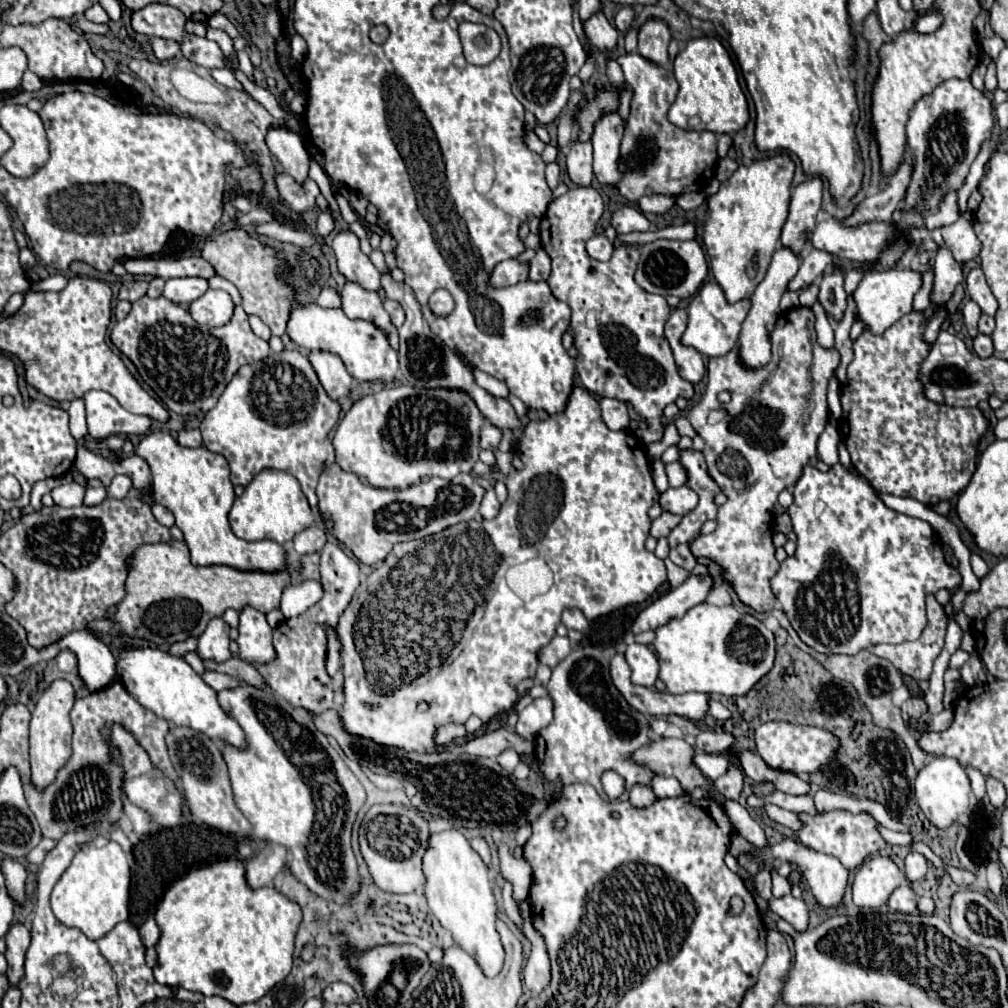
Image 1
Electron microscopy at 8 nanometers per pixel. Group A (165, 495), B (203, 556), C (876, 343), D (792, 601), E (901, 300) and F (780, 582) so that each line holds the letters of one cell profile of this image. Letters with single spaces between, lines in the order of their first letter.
A B
C
D F
E

